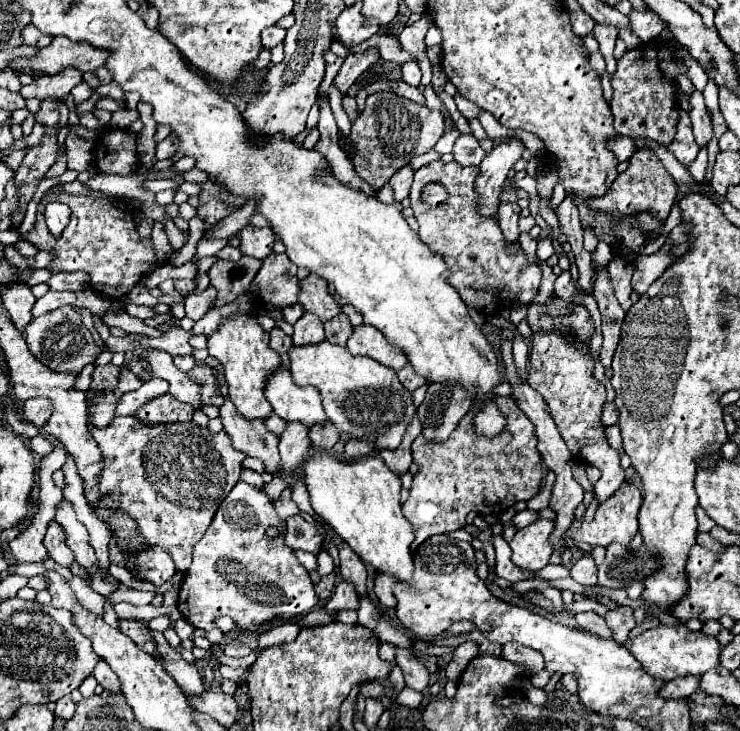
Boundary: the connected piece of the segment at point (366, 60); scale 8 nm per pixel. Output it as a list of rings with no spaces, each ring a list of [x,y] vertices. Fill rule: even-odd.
[[[369,47],[369,49],[363,51],[363,53],[353,53],[353,55],[349,55],[349,57],[345,59],[341,71],[339,71],[337,77],[335,77],[335,85],[339,87],[339,91],[341,91],[341,93],[347,93],[349,87],[357,81],[357,77],[359,77],[365,69],[369,69],[375,61],[379,61],[379,49],[377,49],[377,47]]]

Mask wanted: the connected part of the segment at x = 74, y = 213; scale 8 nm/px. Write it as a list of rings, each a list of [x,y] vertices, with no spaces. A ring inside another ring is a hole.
[[[59,193],[59,195],[45,195],[41,199],[37,207],[35,227],[25,235],[25,241],[33,243],[37,249],[55,253],[55,259],[49,265],[53,273],[85,271],[91,279],[91,287],[97,293],[101,293],[103,297],[116,299],[127,295],[140,278],[160,264],[154,255],[151,238],[141,238],[136,227],[133,209],[121,209],[109,199],[95,199],[91,195]],[[51,201],[61,201],[61,203],[65,201],[71,209],[71,219],[61,239],[51,239],[51,233],[45,225],[43,209]]]

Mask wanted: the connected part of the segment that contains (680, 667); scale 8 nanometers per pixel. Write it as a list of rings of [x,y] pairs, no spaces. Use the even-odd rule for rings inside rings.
[[[681,623],[675,627],[659,625],[655,629],[643,631],[631,641],[629,651],[649,671],[649,675],[655,675],[655,679],[671,681],[675,677],[685,677],[685,675],[703,675],[711,667],[717,667],[721,647],[713,637],[703,635],[701,631],[693,633]]]

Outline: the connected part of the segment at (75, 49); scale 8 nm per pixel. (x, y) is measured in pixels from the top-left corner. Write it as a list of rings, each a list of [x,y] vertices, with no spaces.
[[[55,37],[49,47],[39,49],[35,59],[15,59],[11,61],[11,69],[31,69],[47,75],[59,73],[61,69],[73,65],[79,71],[95,71],[105,65],[111,53],[107,49],[91,47],[89,43],[71,43],[67,37]]]

